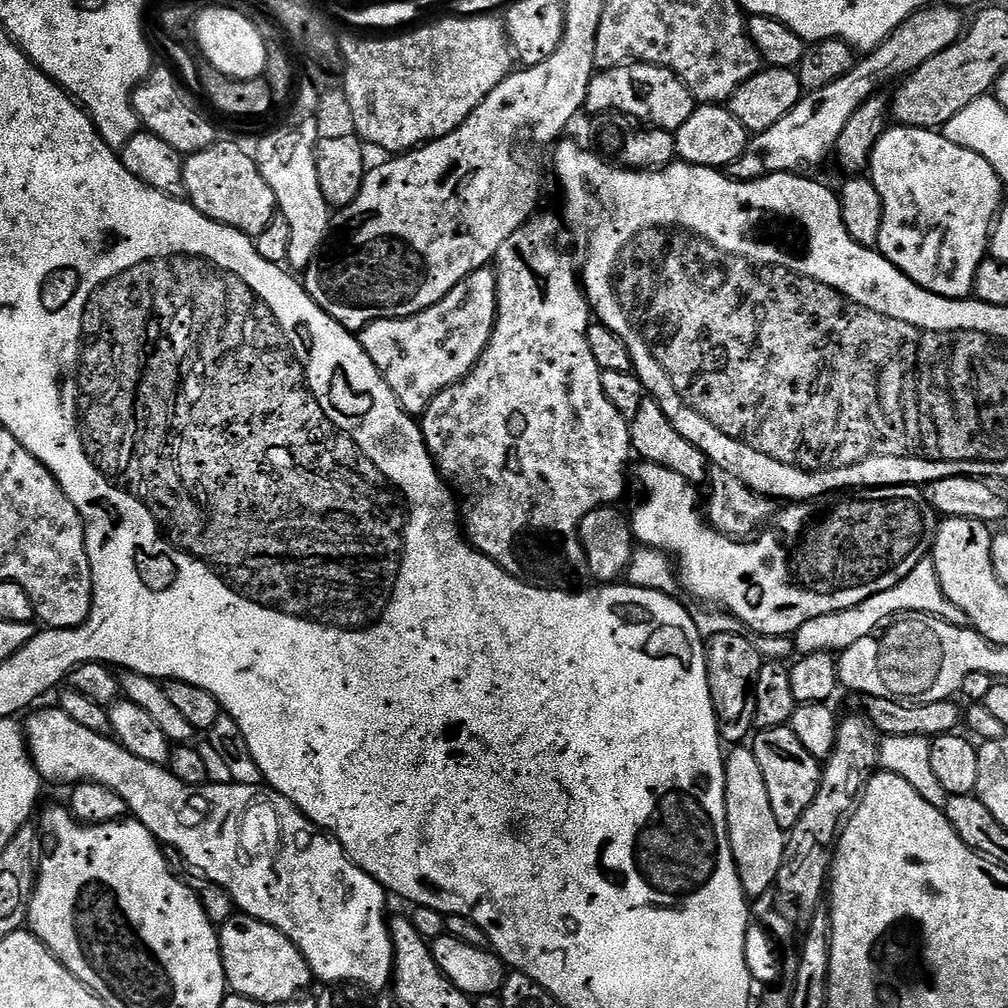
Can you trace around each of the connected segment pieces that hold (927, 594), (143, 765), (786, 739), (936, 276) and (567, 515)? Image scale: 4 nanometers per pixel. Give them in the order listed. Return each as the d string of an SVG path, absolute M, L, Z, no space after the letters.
M926 558L922 562L918 562L918 566L914 566L914 570L910 570L910 574L906 574L906 578L902 578L902 582L898 582L898 586L894 586L882 594L874 594L858 606L850 606L846 610L838 610L834 614L822 614L822 618L810 618L810 622L802 622L802 626L798 626L798 630L794 634L795 651L801 657L819 652L839 654L844 649L854 646L854 642L858 642L858 638L873 635L881 625L891 621L897 614L937 616L940 620L959 628L969 627L966 614L962 614L962 610L958 610L958 606L954 606L954 602L950 602L950 598L946 598L946 594L942 594L942 586L938 582L934 562L930 558Z
M52 706L52 708L42 709L41 712L35 712L31 713L33 716L29 718L28 724L26 720L26 739L28 741L28 753L32 755L34 766L40 772L41 781L48 783L49 780L52 784L68 784L67 786L75 786L87 782L101 784L110 790L114 790L114 794L118 794L126 801L129 813L138 823L146 826L146 830L150 830L150 834L154 834L161 845L167 846L169 849L171 849L170 847L177 848L180 851L181 858L190 867L197 868L200 871L197 873L203 879L222 886L222 890L226 890L226 894L230 894L233 905L243 915L252 916L256 920L266 922L270 926L274 926L282 934L286 934L286 938L290 938L290 942L294 942L298 946L300 953L306 958L312 975L317 981L328 980L324 982L329 985L351 982L369 990L384 988L387 984L389 987L393 983L392 963L394 962L394 950L392 949L392 935L388 929L390 912L387 912L389 897L386 895L386 889L373 876L366 874L357 864L352 863L352 859L344 853L343 846L337 842L335 836L325 832L324 829L319 828L312 821L307 820L285 796L278 794L264 784L246 786L245 784L231 782L223 782L224 784L209 782L198 786L190 786L186 782L174 778L172 771L165 765L146 762L146 758L138 758L138 754L130 754L130 750L123 748L120 741L111 735L95 732L94 730L86 730L86 726L80 725L79 722L74 722L74 718L70 718L70 714L63 712L59 706Z
M788 726L757 731L751 737L750 747L754 758L758 758L758 766L766 782L766 794L770 794L770 807L774 809L774 818L778 818L778 826L791 830L798 822L798 818L806 814L806 806L814 802L814 794L818 794L821 761L815 760L803 748L802 742L794 738L792 729Z
M889 127L872 151L870 179L882 198L882 230L878 251L899 272L904 272L928 292L951 300L967 300L973 295L974 274L990 252L990 237L996 213L1002 207L1000 195L1006 192L998 174L982 154L954 146L931 128Z
M538 214L527 220L518 230L514 230L514 234L510 234L510 238L506 238L506 242L502 242L502 246L498 250L494 261L494 271L496 274L496 324L492 328L490 342L486 346L482 358L478 358L478 362L472 367L472 372L469 376L462 378L456 384L450 385L446 390L442 390L431 400L422 417L422 431L424 433L424 441L428 447L428 454L434 463L436 463L436 468L440 471L440 477L444 479L445 484L449 485L453 493L458 497L458 511L462 517L462 528L472 547L475 548L476 551L481 552L482 555L490 557L496 565L504 568L511 576L515 576L517 580L523 580L541 588L551 588L558 592L570 592L583 589L590 580L586 554L582 550L582 542L580 541L580 523L582 522L582 518L586 518L586 514L590 514L590 510L612 506L617 503L616 499L624 492L624 483L630 480L630 464L628 468L628 459L633 459L634 453L632 450L632 429L629 421L625 420L622 414L618 414L618 410L614 410L614 405L610 402L610 398L606 398L606 394L602 394L601 370L598 362L594 362L594 354L590 354L590 342L586 342L586 330L590 323L590 309L588 307L588 297L584 295L581 281L578 279L577 261L575 264L568 255L558 252L557 248L554 247L552 235L556 232L556 224L552 217L542 216L542 214Z

